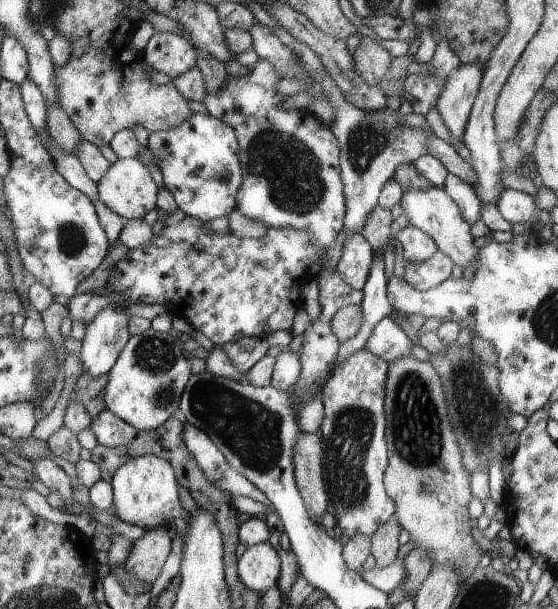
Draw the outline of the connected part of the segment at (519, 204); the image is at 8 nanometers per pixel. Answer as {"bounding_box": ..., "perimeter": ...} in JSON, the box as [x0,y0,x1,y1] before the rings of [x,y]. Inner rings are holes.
{"bounding_box":[496,189,538,225],"perimeter":[[[505,189],[496,204],[499,213],[511,225],[515,223],[534,222],[538,217],[536,200],[527,192]]]}

